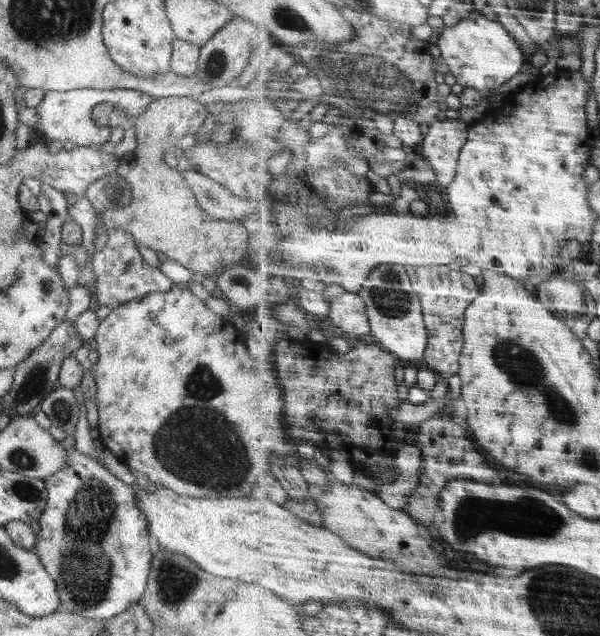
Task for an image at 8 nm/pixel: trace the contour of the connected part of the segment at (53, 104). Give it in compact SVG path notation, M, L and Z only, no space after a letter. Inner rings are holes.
M74 89L66 92L45 91L45 95L39 105L36 105L37 115L37 137L40 142L48 141L71 141L76 146L94 146L108 141L110 128L101 127L90 117L92 109L98 103L112 103L121 106L129 119L135 119L143 113L150 104L151 96L134 89Z

